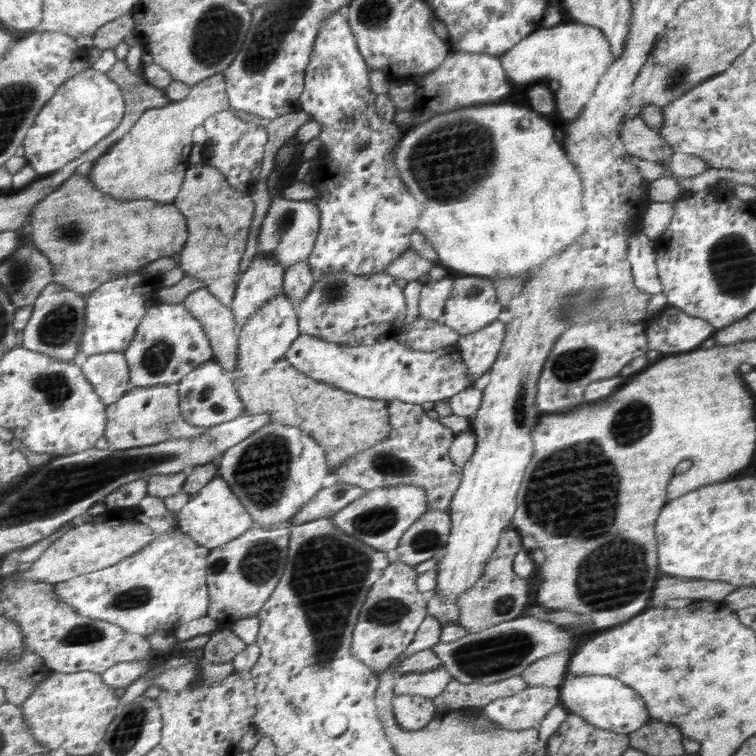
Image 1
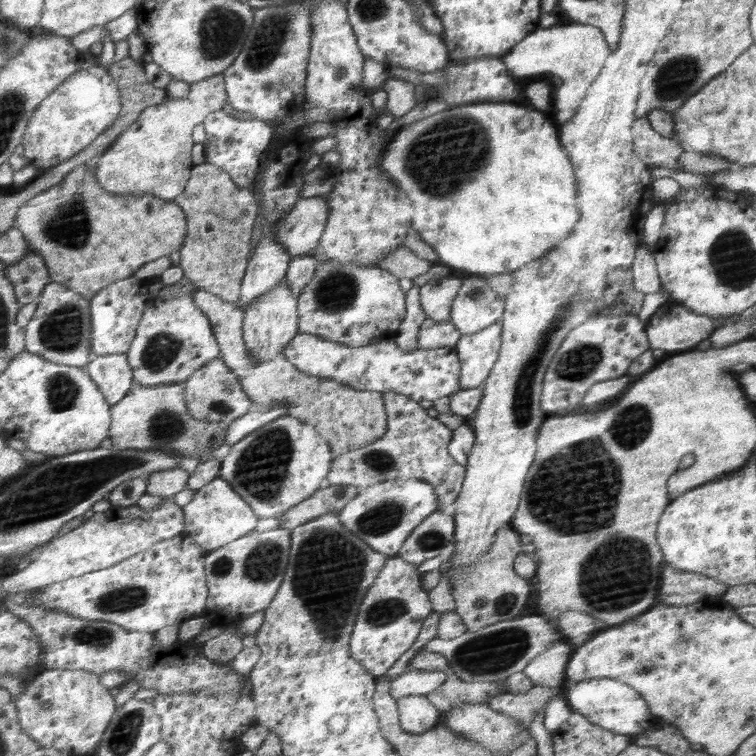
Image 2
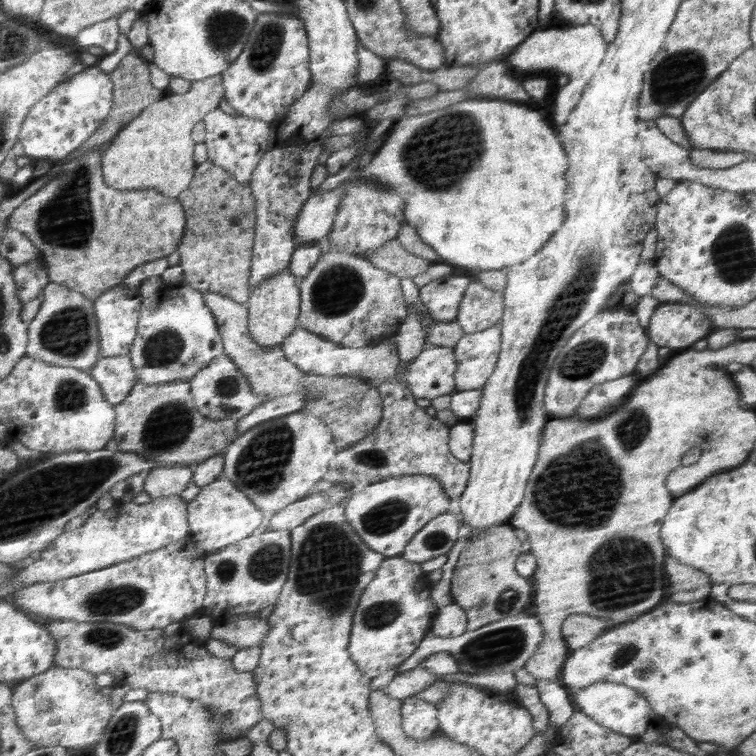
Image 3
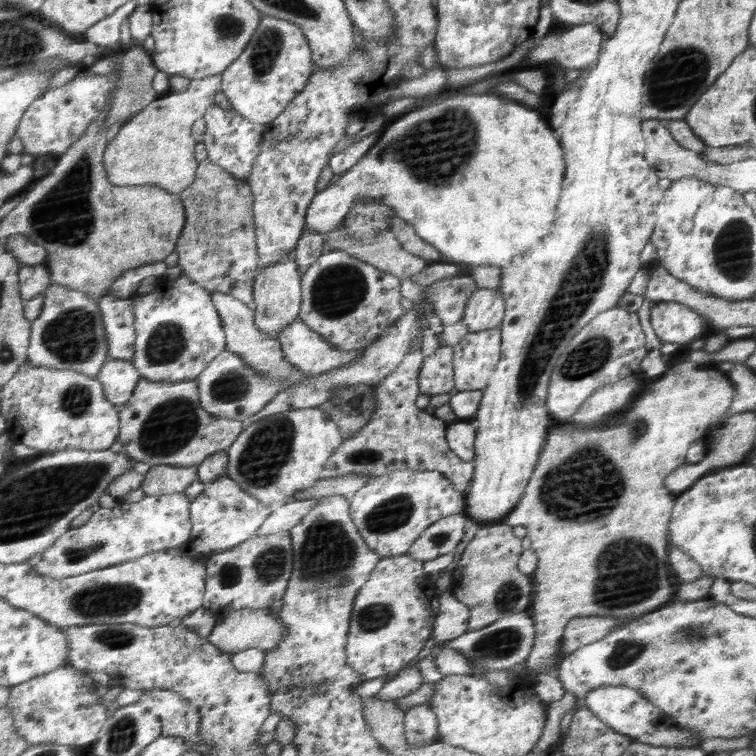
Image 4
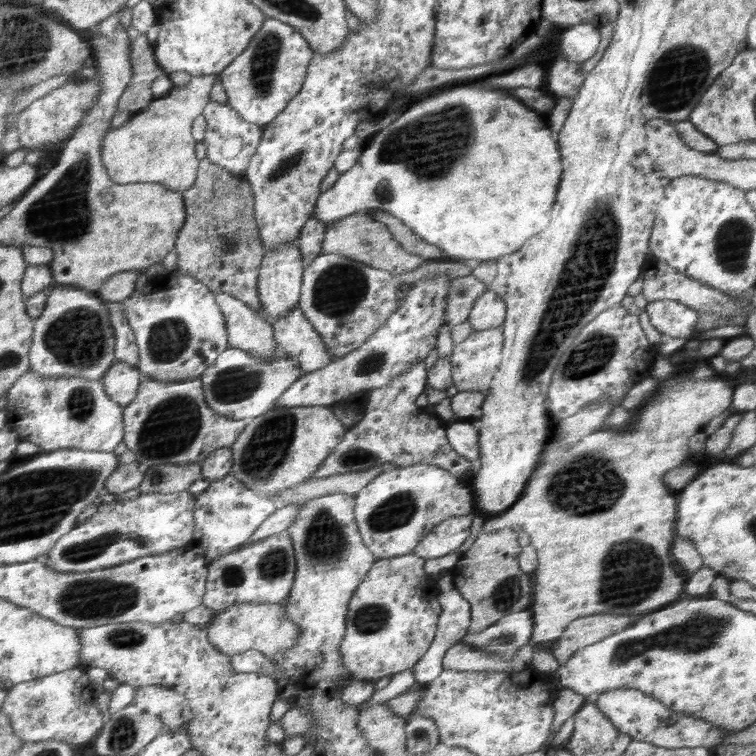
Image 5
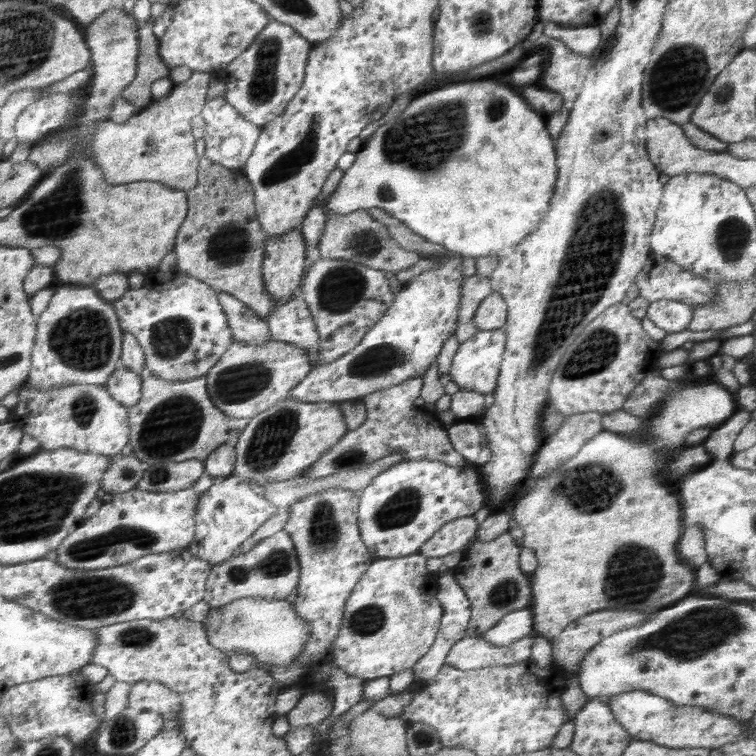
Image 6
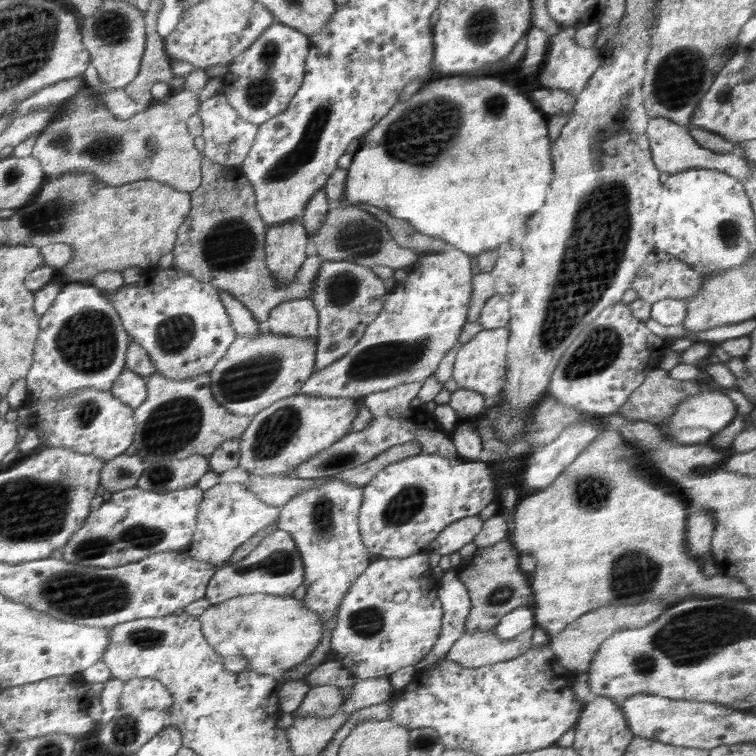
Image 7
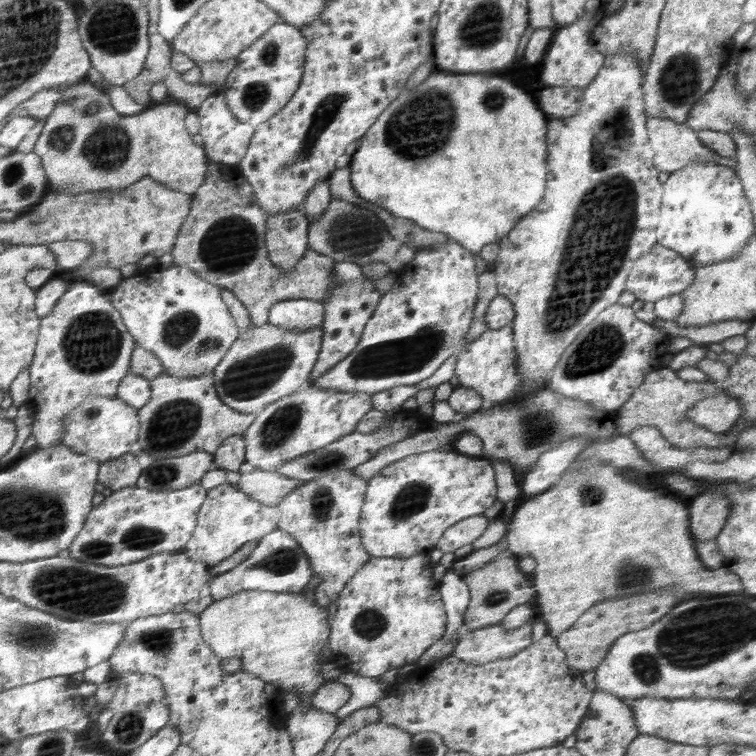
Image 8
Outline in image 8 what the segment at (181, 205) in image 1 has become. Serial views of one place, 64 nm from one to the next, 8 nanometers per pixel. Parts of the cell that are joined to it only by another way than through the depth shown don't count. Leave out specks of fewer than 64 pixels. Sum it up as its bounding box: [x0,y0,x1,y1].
[169,162,336,326]

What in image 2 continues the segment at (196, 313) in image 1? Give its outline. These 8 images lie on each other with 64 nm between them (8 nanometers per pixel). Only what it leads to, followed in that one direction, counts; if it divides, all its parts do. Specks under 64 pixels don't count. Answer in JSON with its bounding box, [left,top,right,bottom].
[194,290,388,457]

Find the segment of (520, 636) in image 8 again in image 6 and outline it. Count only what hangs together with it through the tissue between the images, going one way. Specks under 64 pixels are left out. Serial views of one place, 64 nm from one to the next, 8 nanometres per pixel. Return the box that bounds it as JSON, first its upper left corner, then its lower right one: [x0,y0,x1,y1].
[445,632,533,670]

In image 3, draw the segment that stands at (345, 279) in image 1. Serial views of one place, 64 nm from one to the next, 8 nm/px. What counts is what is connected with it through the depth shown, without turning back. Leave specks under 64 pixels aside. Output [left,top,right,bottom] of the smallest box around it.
[300,251,409,348]

